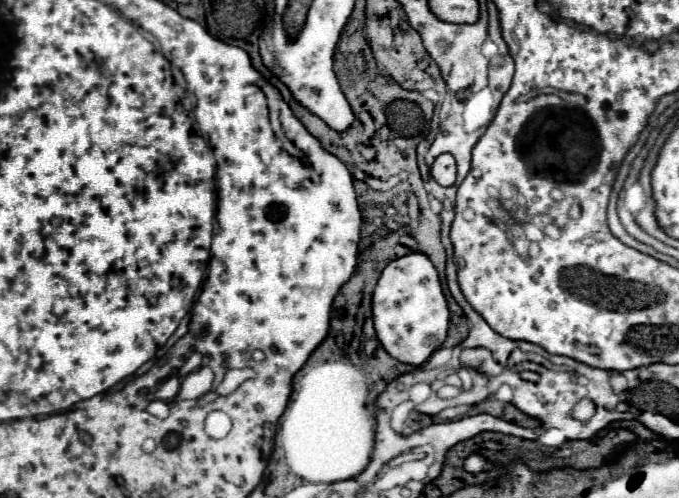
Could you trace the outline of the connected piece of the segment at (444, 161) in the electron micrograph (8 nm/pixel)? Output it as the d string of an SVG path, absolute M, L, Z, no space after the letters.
M449 153L439 155L431 167L431 177L443 187L455 185L455 159Z

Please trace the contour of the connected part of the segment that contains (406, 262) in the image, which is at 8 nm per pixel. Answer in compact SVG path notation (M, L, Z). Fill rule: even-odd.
M409 253L397 261L391 261L383 269L372 295L372 313L374 329L381 345L401 363L421 365L437 347L443 345L447 337L449 309L437 271L427 255Z

